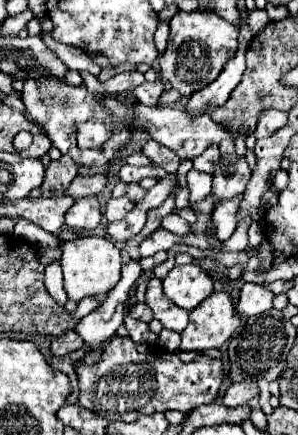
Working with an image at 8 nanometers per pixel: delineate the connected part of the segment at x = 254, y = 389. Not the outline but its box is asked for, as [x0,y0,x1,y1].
[222,381,260,407]

